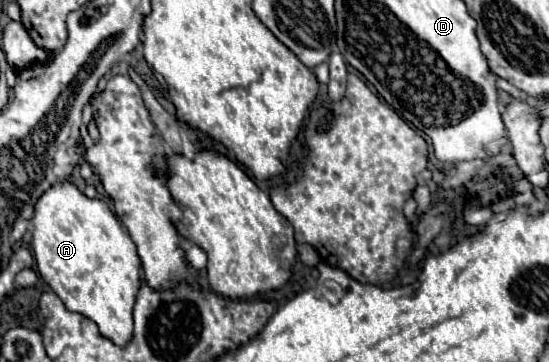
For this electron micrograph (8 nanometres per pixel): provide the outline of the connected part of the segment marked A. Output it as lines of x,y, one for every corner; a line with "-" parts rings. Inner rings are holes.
63,180
39,196
31,224
31,248
41,278
71,312
91,318
103,336
123,346
133,330
131,306
141,282
141,262
117,216
103,200
87,198
75,184

